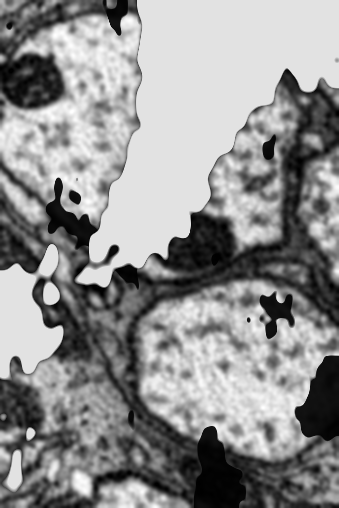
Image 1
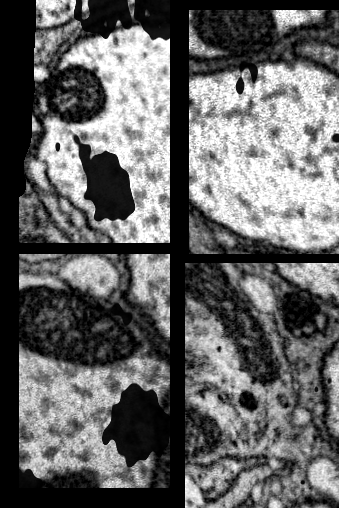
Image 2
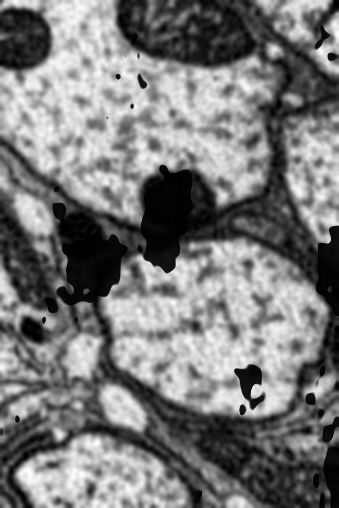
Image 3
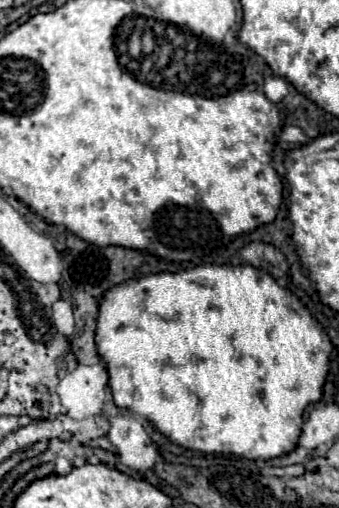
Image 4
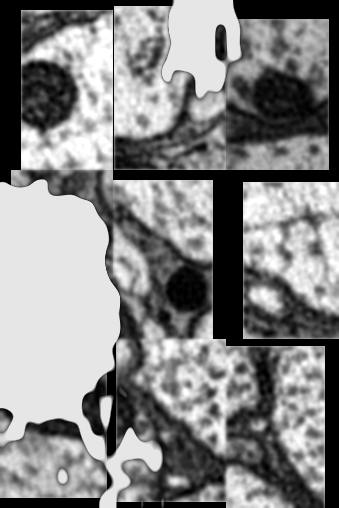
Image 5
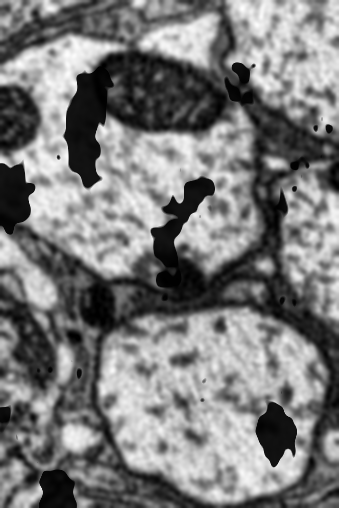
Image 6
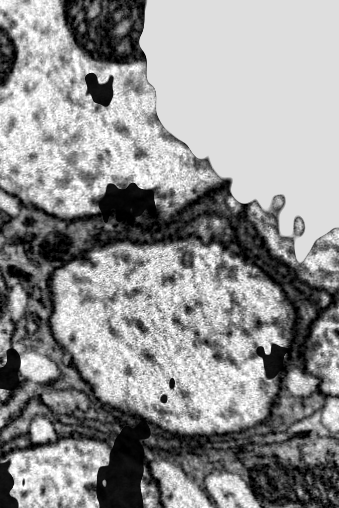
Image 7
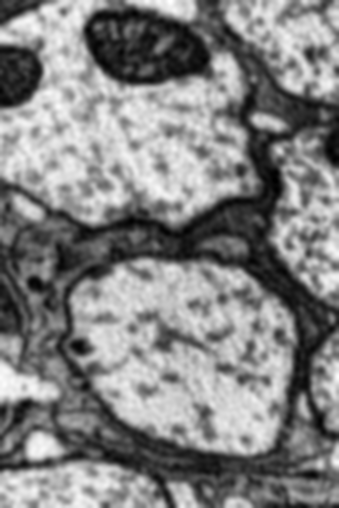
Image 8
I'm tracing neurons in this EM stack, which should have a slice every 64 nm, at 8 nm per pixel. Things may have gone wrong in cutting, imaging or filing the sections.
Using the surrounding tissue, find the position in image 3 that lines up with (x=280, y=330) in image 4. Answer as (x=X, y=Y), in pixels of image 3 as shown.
(x=270, y=291)

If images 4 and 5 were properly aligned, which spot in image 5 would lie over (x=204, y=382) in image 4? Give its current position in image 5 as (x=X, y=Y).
(x=329, y=246)

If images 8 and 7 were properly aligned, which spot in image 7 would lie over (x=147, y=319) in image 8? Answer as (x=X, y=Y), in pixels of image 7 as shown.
(x=115, y=296)

